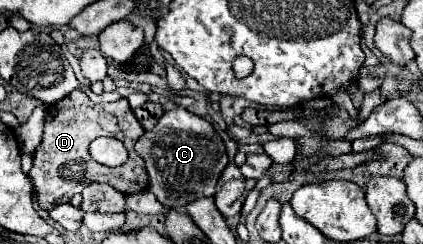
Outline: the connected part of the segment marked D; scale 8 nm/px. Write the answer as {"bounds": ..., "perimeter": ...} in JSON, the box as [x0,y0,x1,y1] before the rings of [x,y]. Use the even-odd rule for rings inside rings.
{"bounds":[29,90,147,212],"perimeter":[[[73,90],[69,96],[65,96],[57,104],[51,104],[45,114],[43,140],[35,150],[33,168],[29,172],[29,178],[39,192],[39,198],[37,198],[39,206],[49,212],[57,204],[69,202],[73,194],[79,194],[85,188],[85,184],[91,184],[91,182],[105,182],[123,194],[145,190],[147,172],[143,168],[143,160],[133,152],[133,144],[143,132],[145,132],[143,126],[137,122],[125,98],[119,98],[109,104],[93,104],[83,90]],[[99,136],[111,136],[125,144],[129,152],[129,158],[125,160],[125,164],[117,168],[109,168],[91,158],[89,144]]]}

